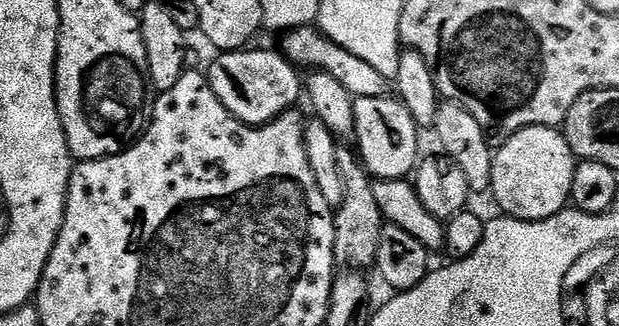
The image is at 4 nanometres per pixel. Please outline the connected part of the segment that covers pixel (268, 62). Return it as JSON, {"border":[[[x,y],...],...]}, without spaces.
{"border":[[[253,48],[228,50],[221,53],[208,72],[208,83],[222,105],[238,120],[261,127],[289,111],[302,94],[303,83],[297,67],[274,50]]]}

